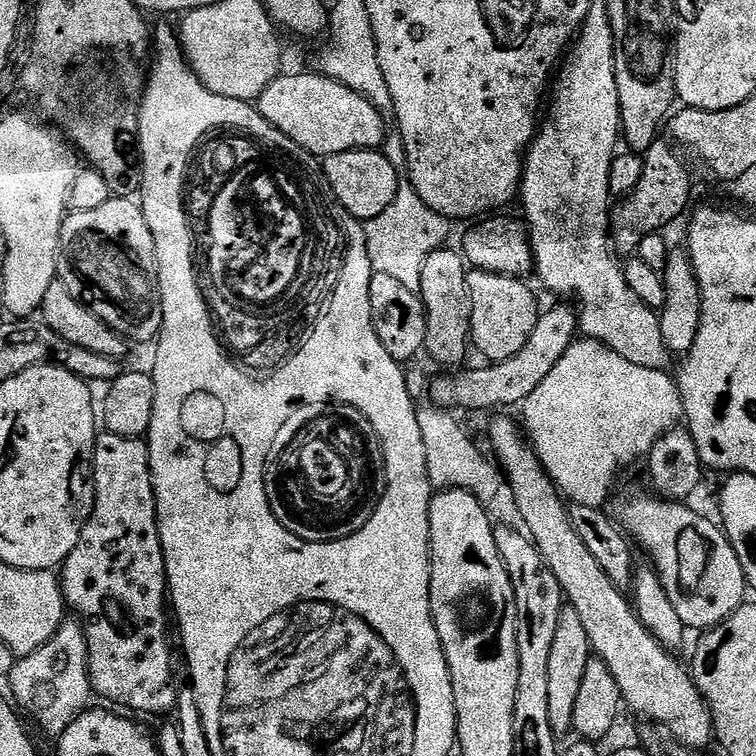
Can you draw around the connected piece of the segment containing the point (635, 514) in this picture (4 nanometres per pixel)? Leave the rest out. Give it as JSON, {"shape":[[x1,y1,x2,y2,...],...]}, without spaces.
{"shape":[[636,496,625,506,623,531,636,544,640,543,646,555,652,556,651,567,659,574,685,629,718,626,746,600,742,562,734,554,734,546,730,546,719,523,711,524,706,517,687,508,687,503,649,496]]}

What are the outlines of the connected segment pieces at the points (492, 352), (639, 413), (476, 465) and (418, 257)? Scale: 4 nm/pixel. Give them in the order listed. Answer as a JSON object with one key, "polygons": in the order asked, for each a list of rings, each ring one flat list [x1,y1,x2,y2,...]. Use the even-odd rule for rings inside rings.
{"polygons":[[[469,271,468,311,472,317,471,343,485,356,485,361,499,362,514,358,526,338,534,334,538,307,536,296,523,284,523,279,494,272]],[[587,338,573,339,572,345,562,354,562,362,546,374,546,379,526,398,522,405,522,428,540,459,541,466,565,501,576,506,603,509,616,479,623,468,641,463,660,436,677,427,684,420,684,407,680,387,667,376,664,368,634,366,622,354,614,354,605,344]],[[435,406,417,407,418,426,422,430,422,446,426,446,426,470,428,471,428,480,432,484,433,489,443,490,445,488,457,488,458,490,466,490,470,494,474,494,480,499,480,503,488,506,491,500,499,494,500,488,502,492,502,476,498,471,497,465,493,463,487,455,486,457,480,453,480,448,474,441,468,437,468,432,455,420,453,413,446,408,437,408]],[[407,182,401,183,394,202,390,202,390,206,386,206,386,210,378,214,378,218,367,221,363,228,362,248,368,252,373,272,387,274,389,278,402,282,406,290,415,293,420,291,422,266,425,265,426,258,449,243,449,221,430,210,430,206,426,206,422,198,418,198,412,185]]]}

